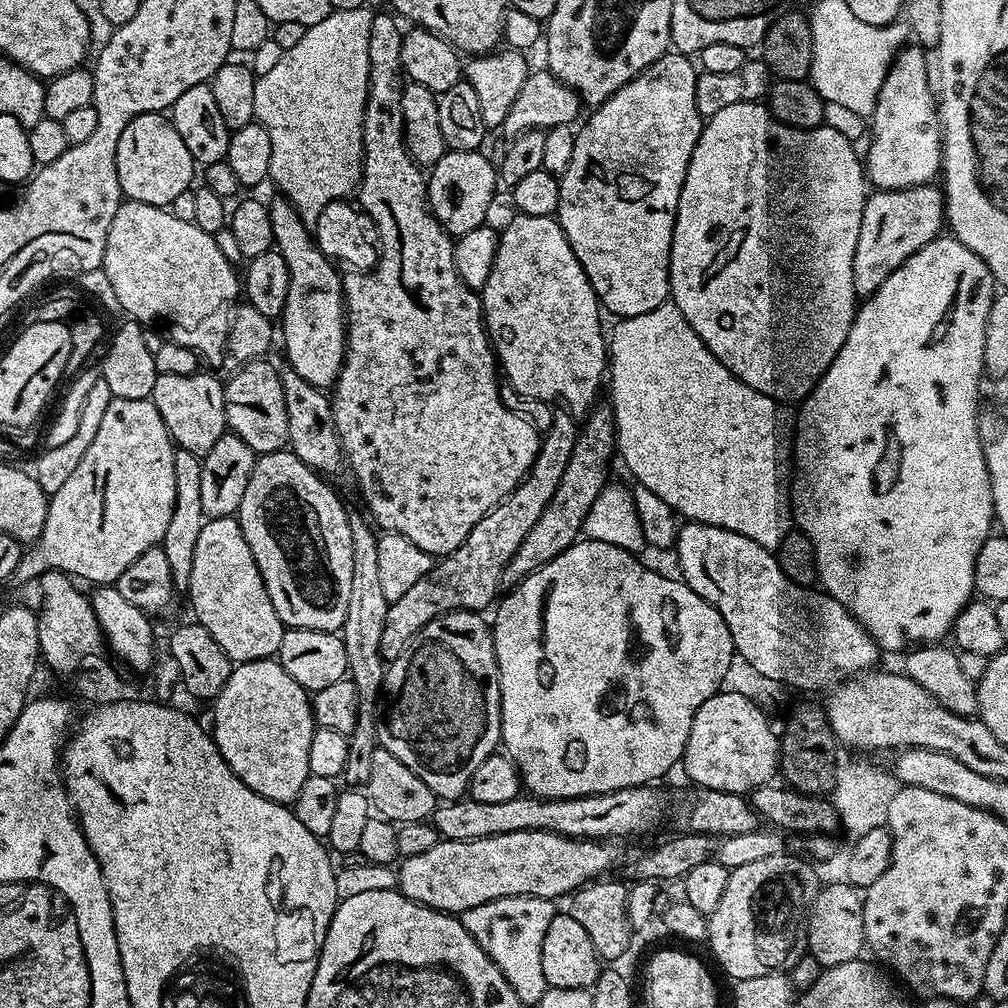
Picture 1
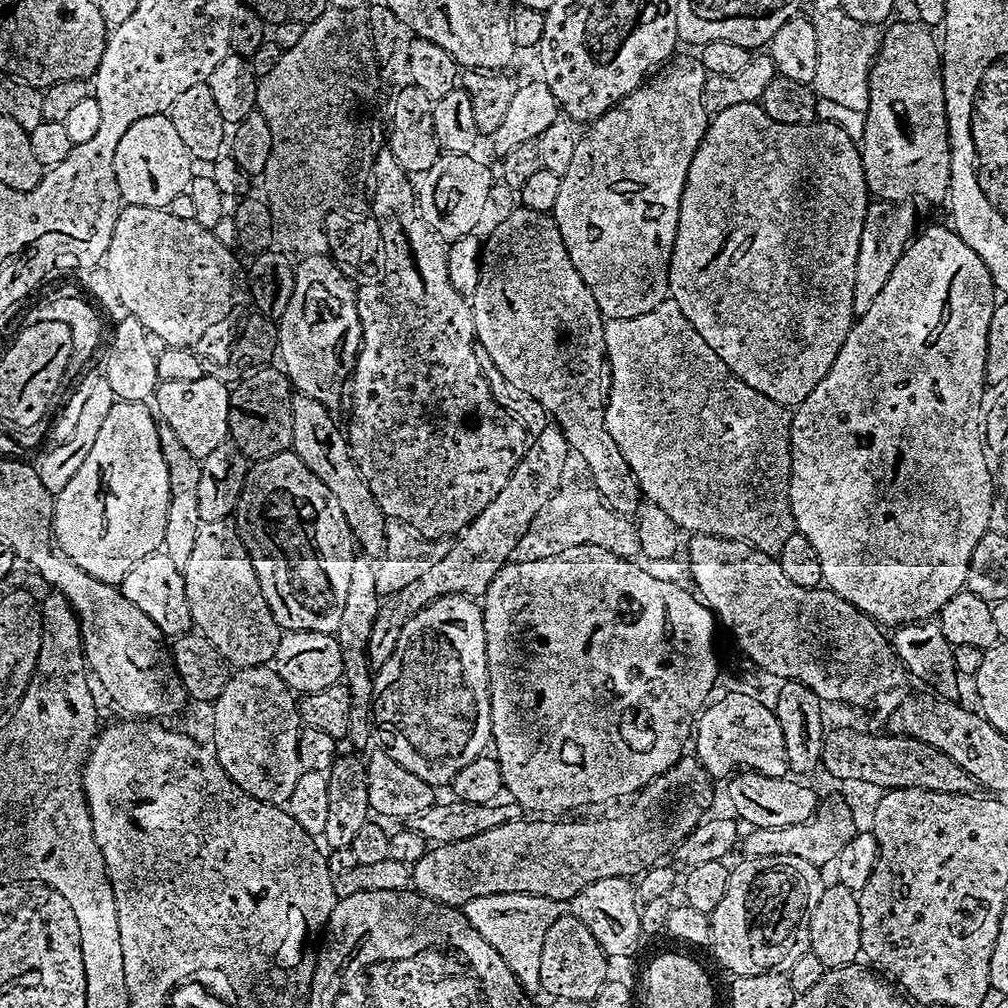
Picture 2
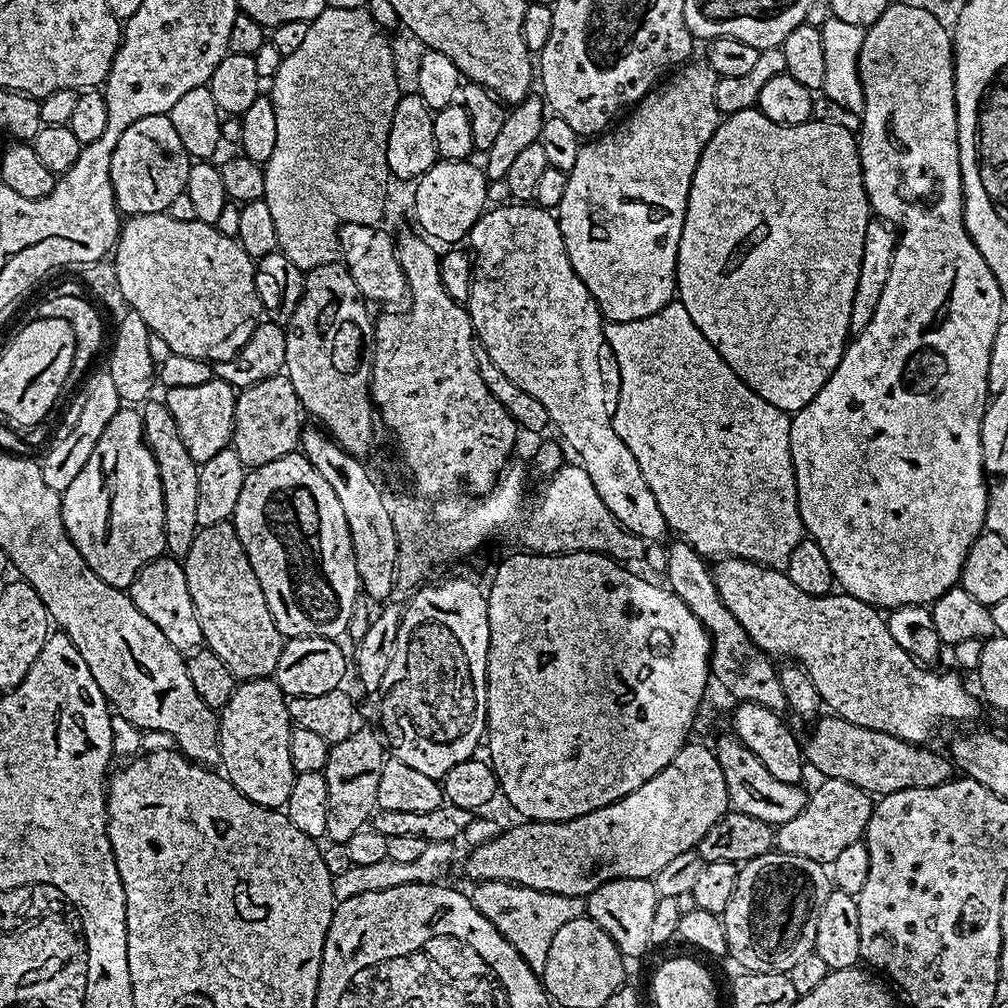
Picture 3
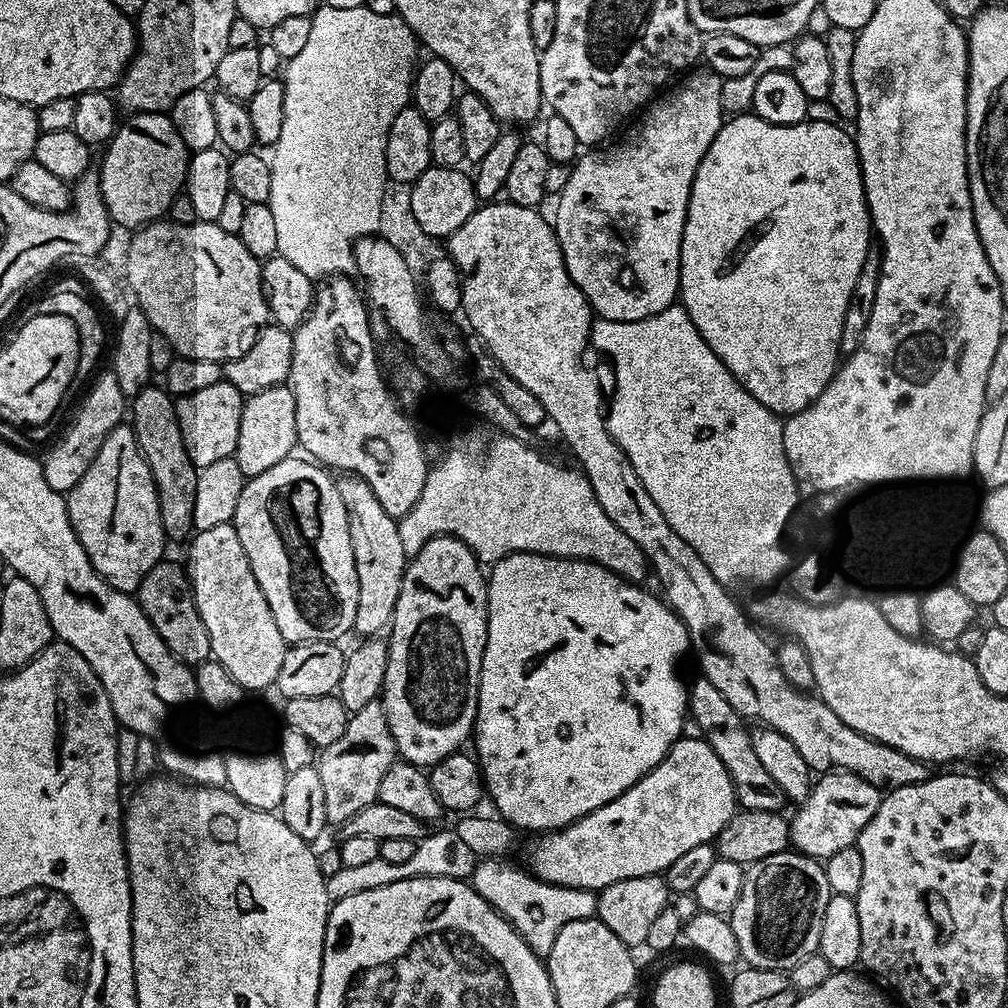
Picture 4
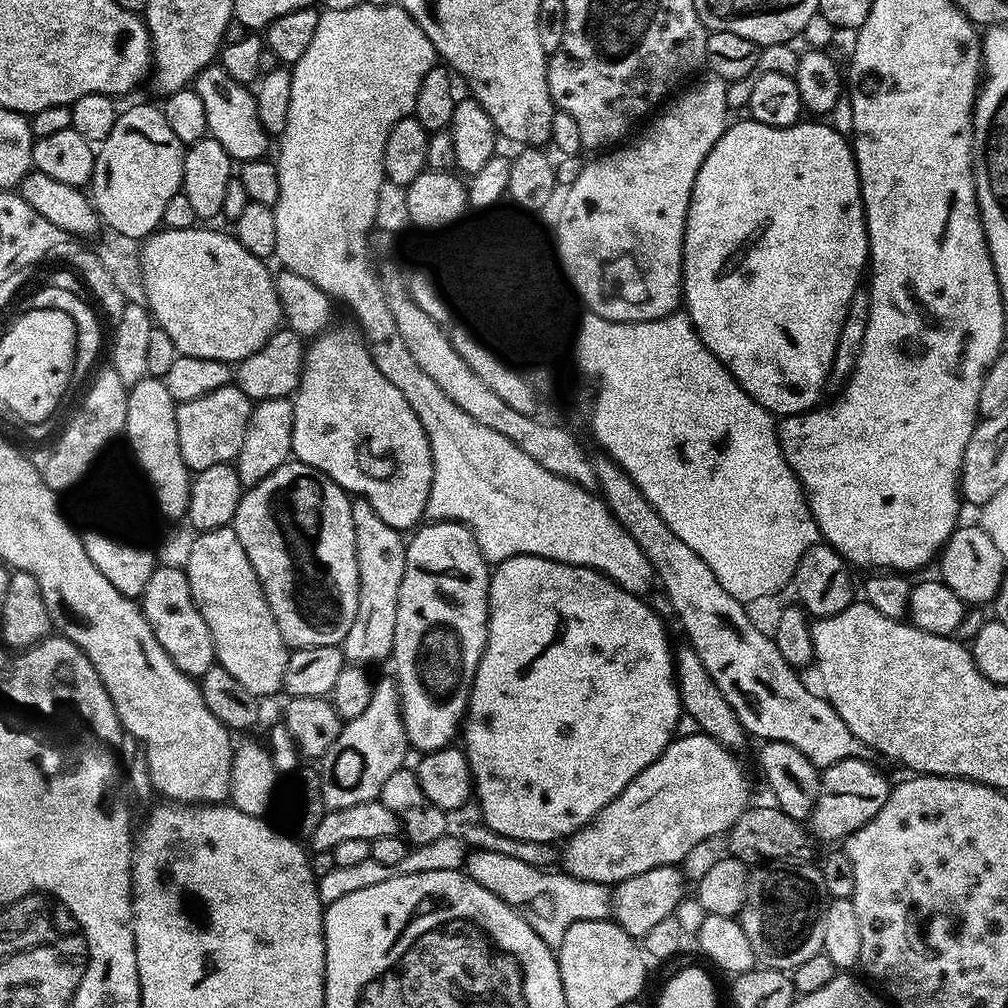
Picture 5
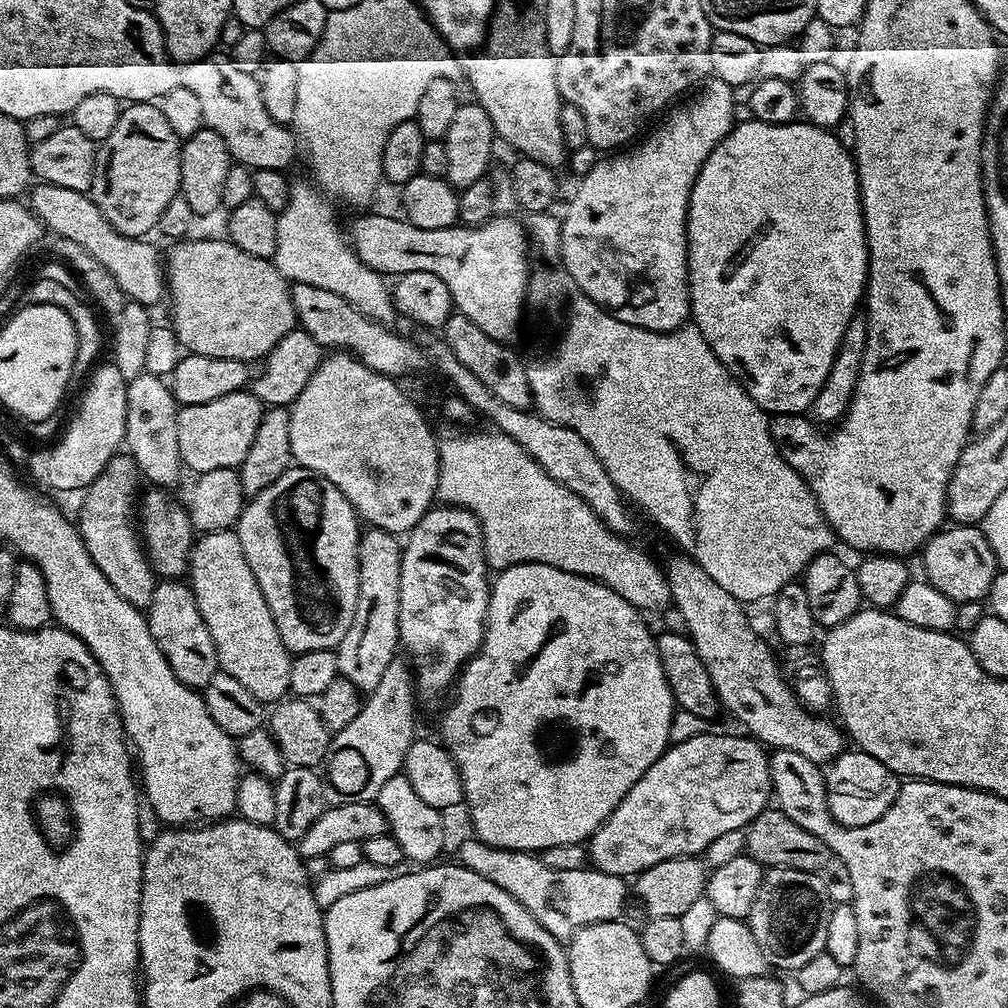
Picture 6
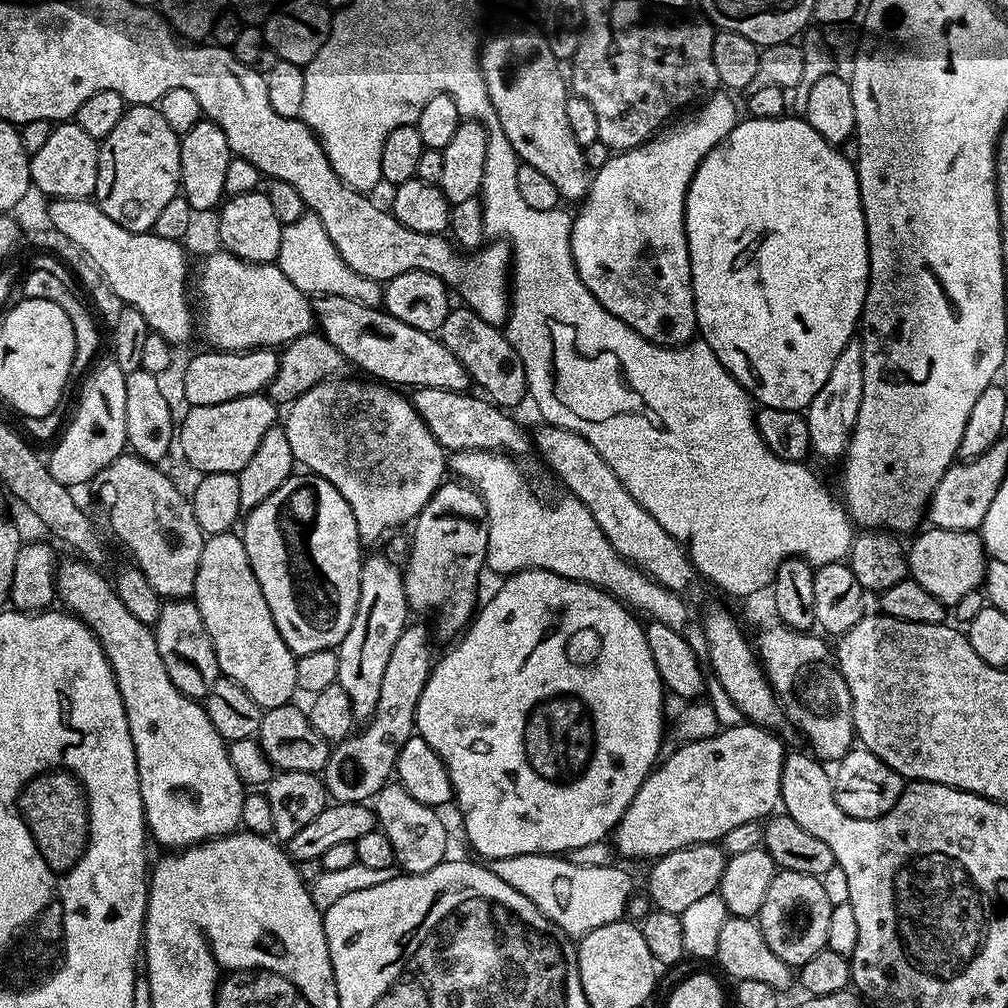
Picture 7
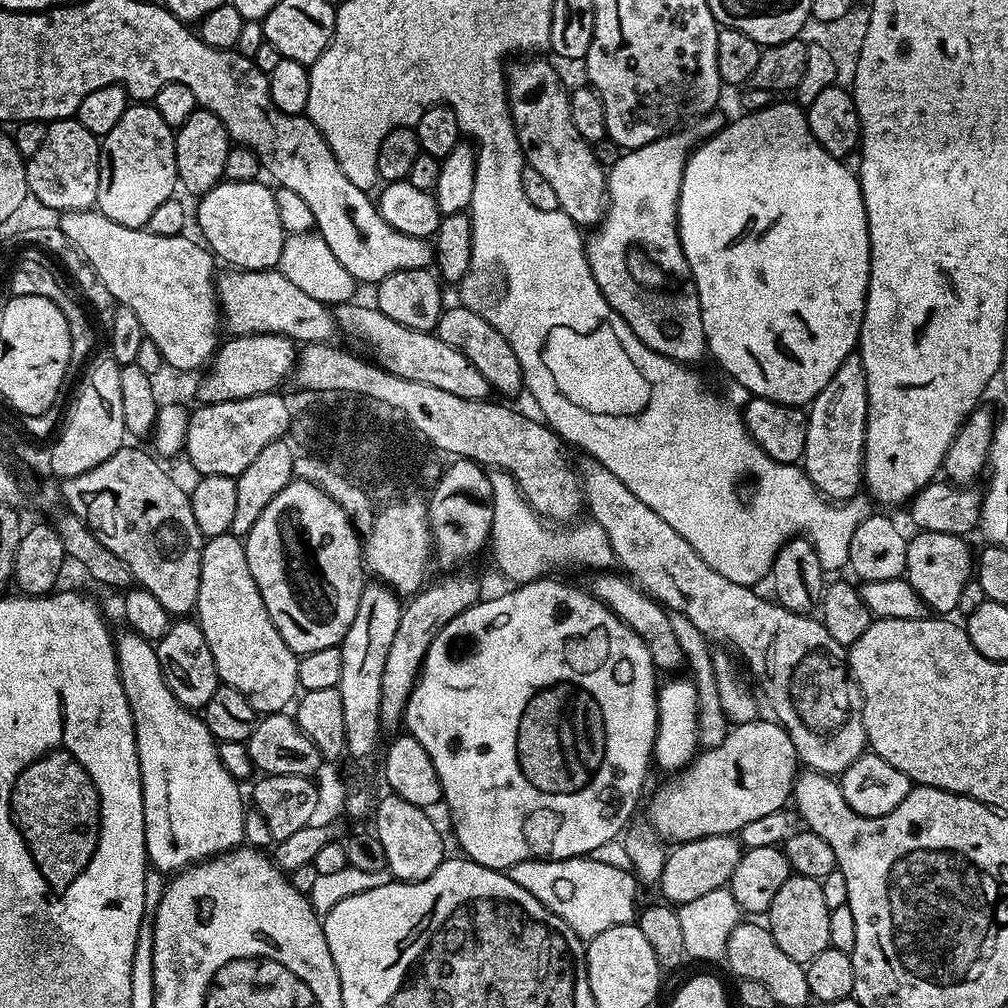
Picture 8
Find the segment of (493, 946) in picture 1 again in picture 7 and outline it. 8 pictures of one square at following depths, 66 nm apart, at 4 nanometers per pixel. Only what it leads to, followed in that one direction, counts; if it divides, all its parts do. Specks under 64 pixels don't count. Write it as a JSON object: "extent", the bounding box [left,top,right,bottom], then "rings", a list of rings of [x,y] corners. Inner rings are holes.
{"extent":[491,854,632,938],"rings":[[[522,854],[521,856],[511,856],[510,858],[498,858],[491,861],[491,870],[502,878],[502,882],[507,882],[518,890],[518,894],[526,894],[538,910],[550,921],[554,922],[565,934],[573,938],[579,938],[587,934],[590,930],[598,930],[598,926],[606,926],[615,920],[625,919],[628,908],[628,895],[632,892],[632,880],[623,872],[619,866],[610,868],[599,868],[598,866],[574,866],[566,858],[561,858],[556,854]]]}

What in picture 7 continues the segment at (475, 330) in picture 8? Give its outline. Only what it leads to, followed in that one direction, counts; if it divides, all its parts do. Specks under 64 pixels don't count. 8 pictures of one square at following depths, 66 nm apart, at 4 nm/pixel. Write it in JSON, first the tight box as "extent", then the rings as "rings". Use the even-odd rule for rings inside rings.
{"extent":[438,306,529,410],"rings":[[[466,306],[449,307],[446,314],[446,322],[442,322],[438,333],[438,339],[444,343],[446,350],[466,366],[469,381],[476,384],[481,393],[493,404],[505,410],[516,410],[523,400],[529,399],[528,379],[526,370],[522,366],[522,358],[518,358],[518,350],[507,338],[507,335],[497,325],[490,322],[482,322],[474,310]]]}

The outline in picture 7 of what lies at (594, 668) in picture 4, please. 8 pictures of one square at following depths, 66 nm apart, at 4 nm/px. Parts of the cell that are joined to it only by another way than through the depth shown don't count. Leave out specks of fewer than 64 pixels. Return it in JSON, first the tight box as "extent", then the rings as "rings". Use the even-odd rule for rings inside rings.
{"extent":[416,568,666,862],"rings":[[[527,568],[513,572],[503,583],[485,604],[483,601],[482,607],[455,641],[457,644],[441,660],[439,657],[433,663],[416,707],[416,732],[436,751],[438,758],[442,758],[450,774],[454,804],[460,807],[460,816],[464,819],[464,832],[468,835],[473,850],[477,852],[475,855],[485,856],[480,858],[488,862],[539,852],[567,854],[578,846],[605,839],[615,829],[622,814],[626,814],[634,794],[638,794],[642,782],[657,763],[661,755],[660,739],[666,736],[666,689],[660,683],[658,666],[654,666],[654,658],[646,642],[645,625],[639,624],[635,620],[637,617],[621,601],[602,588],[595,588],[593,584],[562,578],[558,574],[547,572],[545,568]]]}

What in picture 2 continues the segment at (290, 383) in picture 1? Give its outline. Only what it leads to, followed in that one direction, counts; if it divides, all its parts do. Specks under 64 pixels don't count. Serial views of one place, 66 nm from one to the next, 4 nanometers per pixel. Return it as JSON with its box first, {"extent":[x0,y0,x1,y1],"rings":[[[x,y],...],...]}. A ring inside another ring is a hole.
{"extent":[290,394,389,558],"rings":[[[299,394],[292,397],[292,421],[294,422],[294,438],[290,451],[338,498],[338,507],[346,517],[346,526],[350,526],[352,539],[358,545],[359,551],[365,556],[379,558],[384,554],[384,547],[388,539],[386,530],[389,521],[384,511],[378,506],[374,494],[370,494],[370,486],[362,478],[356,459],[352,456],[352,449],[348,447],[348,437],[345,429],[336,425],[332,417],[333,409],[329,405],[318,402],[309,396]]]}

